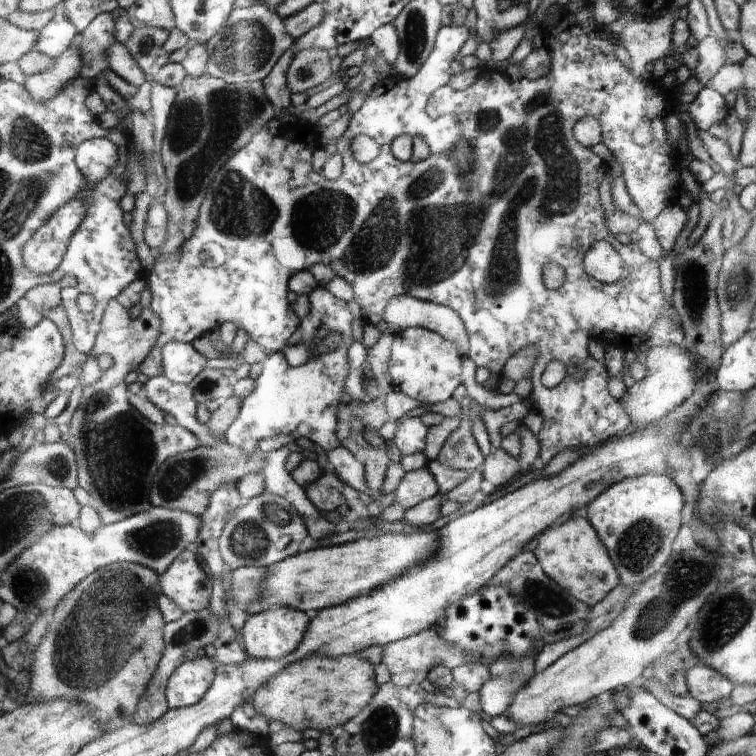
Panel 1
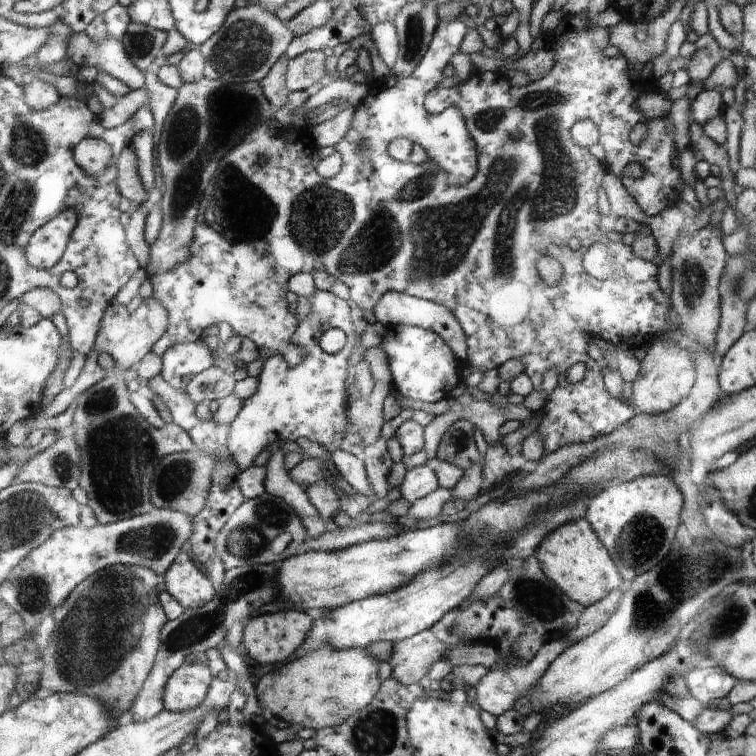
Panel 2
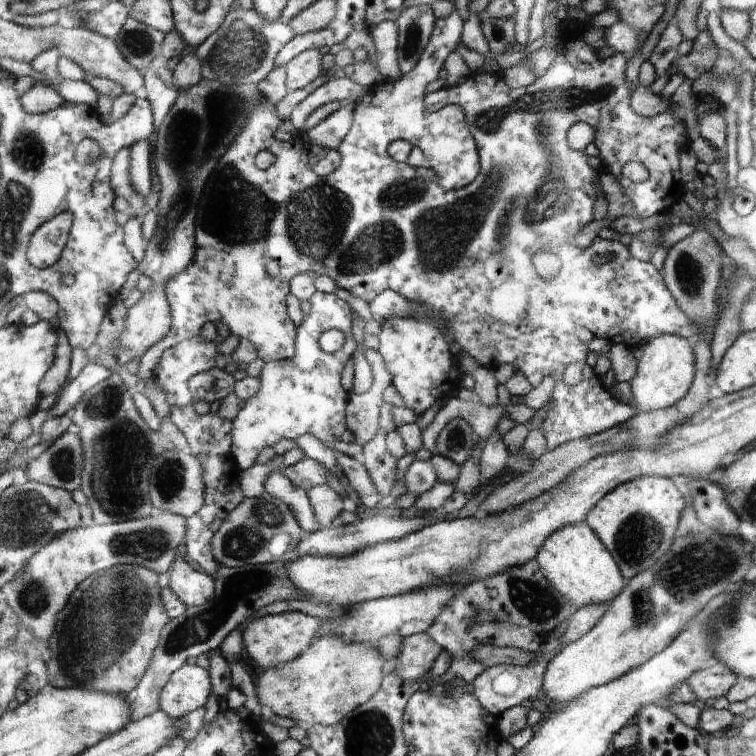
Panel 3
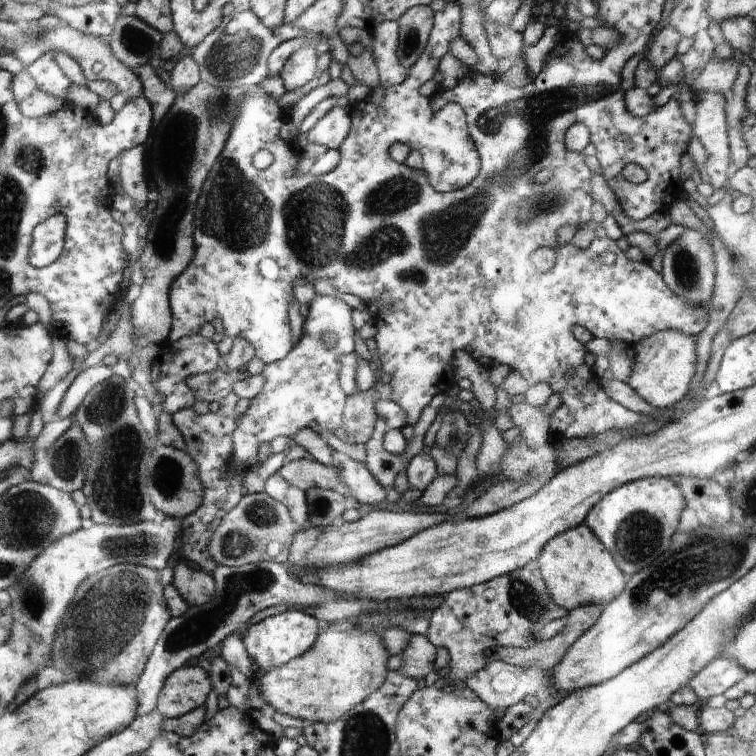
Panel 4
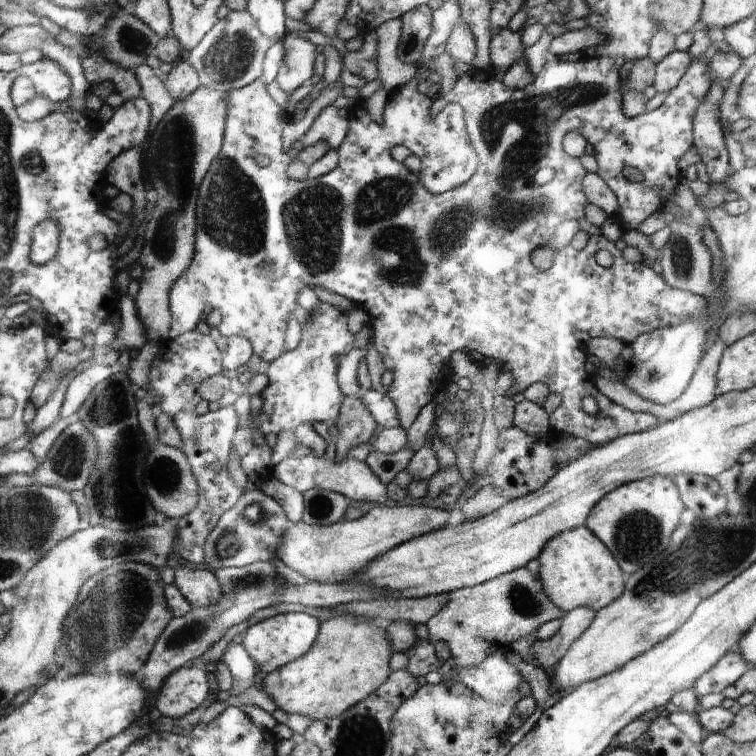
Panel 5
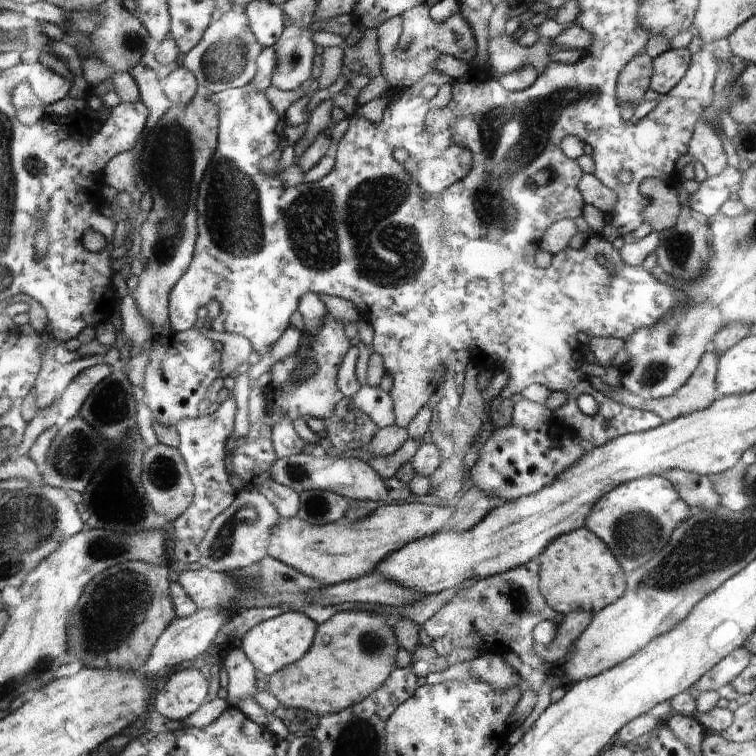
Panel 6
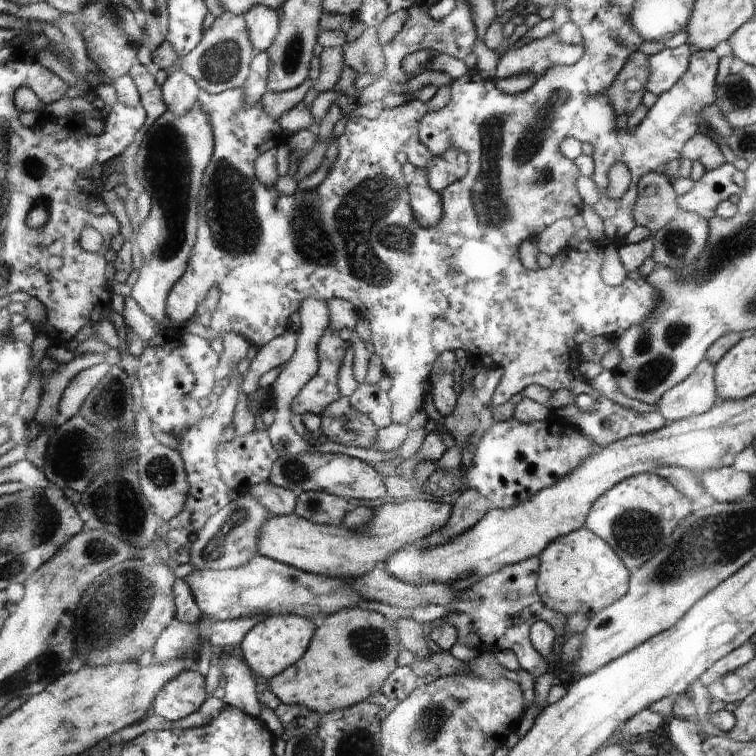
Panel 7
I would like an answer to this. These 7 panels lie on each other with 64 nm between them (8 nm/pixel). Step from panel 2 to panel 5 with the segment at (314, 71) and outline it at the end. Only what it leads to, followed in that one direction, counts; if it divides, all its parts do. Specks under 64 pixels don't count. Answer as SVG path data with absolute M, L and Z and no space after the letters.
M294 32L292 35L286 34L282 41L287 46L287 56L284 60L282 68L282 74L278 74L278 82L282 90L287 93L292 93L300 84L304 84L312 74L314 74L314 58L316 58L316 50L314 45L308 39L304 39L301 34Z

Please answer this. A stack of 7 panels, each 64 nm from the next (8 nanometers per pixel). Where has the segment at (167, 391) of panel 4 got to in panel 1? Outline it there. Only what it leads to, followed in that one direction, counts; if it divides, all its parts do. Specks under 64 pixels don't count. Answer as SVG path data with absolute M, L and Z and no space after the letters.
M174 342L164 346L164 352L161 353L162 368L164 374L170 382L186 384L194 380L196 374L200 374L206 368L206 358L198 354L192 344L184 342Z

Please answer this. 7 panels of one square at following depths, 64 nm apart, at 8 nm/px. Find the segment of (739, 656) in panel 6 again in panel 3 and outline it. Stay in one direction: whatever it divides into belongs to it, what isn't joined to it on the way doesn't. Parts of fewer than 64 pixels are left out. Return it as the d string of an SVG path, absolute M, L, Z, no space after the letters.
M718 661L709 669L697 670L686 682L698 700L711 703L724 696L736 684L737 678L722 661Z

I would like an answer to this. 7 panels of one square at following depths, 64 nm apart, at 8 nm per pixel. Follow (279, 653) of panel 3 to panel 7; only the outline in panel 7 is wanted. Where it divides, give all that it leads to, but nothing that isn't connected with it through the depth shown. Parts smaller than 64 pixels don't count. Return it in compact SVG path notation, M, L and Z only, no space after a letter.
M290 613L272 615L262 619L246 633L240 648L254 674L270 680L302 658L311 643L312 634L316 634L316 624L312 619Z

